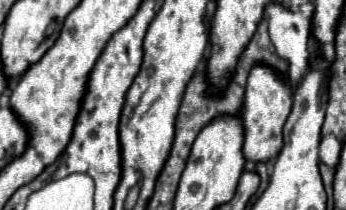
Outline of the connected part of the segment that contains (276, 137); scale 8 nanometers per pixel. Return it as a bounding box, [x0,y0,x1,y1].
[242,65,292,163]

